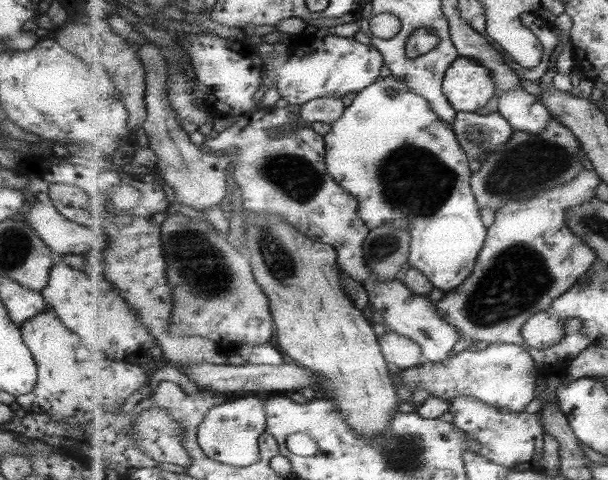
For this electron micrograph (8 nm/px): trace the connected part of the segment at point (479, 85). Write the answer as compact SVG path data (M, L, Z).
M462 55L446 70L442 85L454 109L469 113L488 105L497 88L486 66Z

